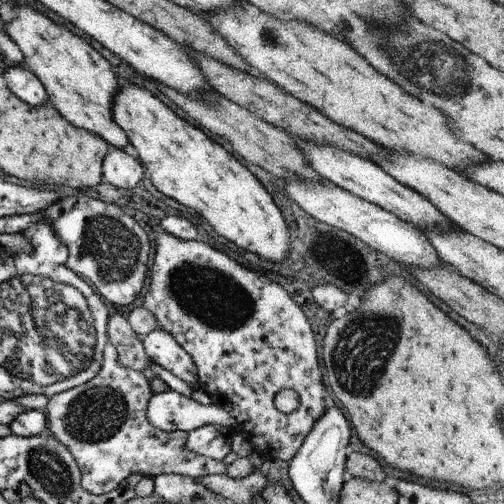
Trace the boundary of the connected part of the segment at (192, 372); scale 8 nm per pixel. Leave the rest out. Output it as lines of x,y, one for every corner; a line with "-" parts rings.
155,328
141,337
141,342
150,362
175,375
190,387
196,384
198,376
194,362
168,332

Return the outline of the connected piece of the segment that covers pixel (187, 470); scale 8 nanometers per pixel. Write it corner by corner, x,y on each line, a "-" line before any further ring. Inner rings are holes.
106,343
102,350
99,370
83,384
51,395
43,410
46,416
47,433
57,439
71,453
80,470
80,484
87,493
102,495
116,489
129,475
156,477
176,474
196,479
210,474
223,474
226,466
221,461
203,458
184,449
187,435
182,431
166,433
151,426
146,419
146,406
151,398
149,381
140,372
124,367
117,358
116,348

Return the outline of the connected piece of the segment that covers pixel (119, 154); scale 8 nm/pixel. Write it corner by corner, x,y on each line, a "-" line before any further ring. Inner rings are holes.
109,147
101,170
101,182
112,184
115,188
133,188
145,176
141,163
117,147

